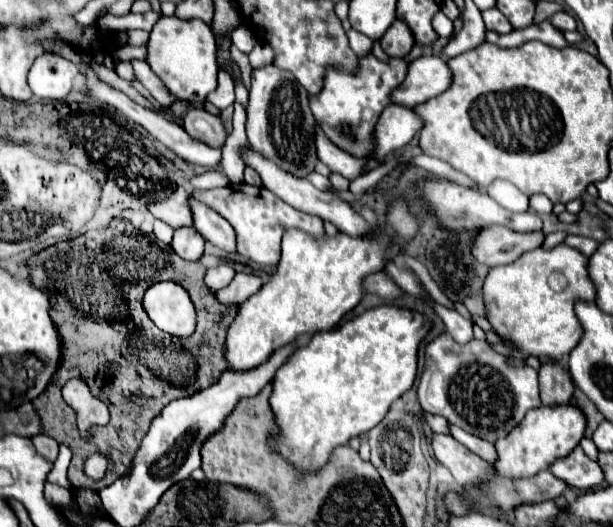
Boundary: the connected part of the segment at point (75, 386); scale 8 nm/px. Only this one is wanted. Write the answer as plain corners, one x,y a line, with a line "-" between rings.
82,376
70,378
62,386
62,396
68,402
68,406
74,408
74,412
78,416
78,428
82,434
88,434
90,426
94,426
94,424
108,424
110,412
108,412
106,402
98,400
90,392
90,388

